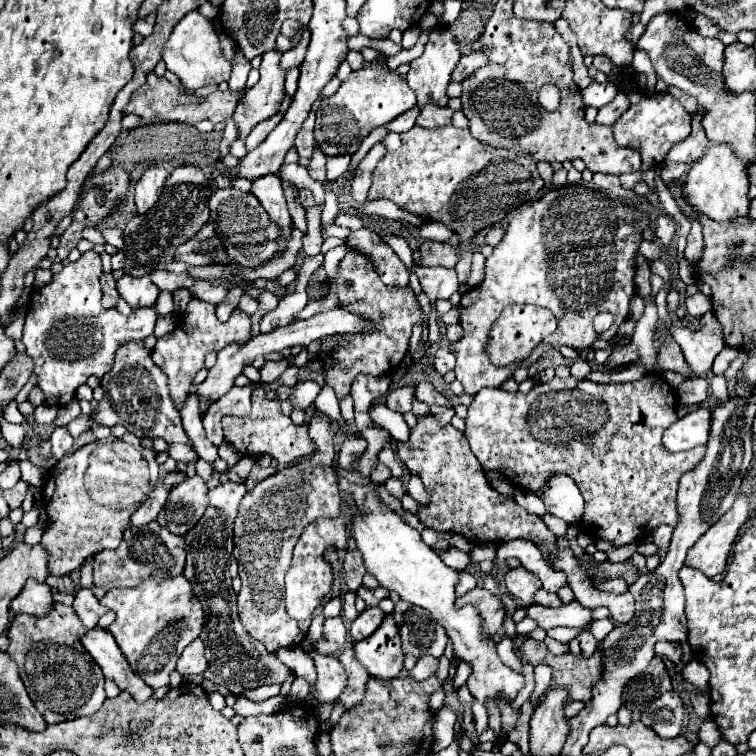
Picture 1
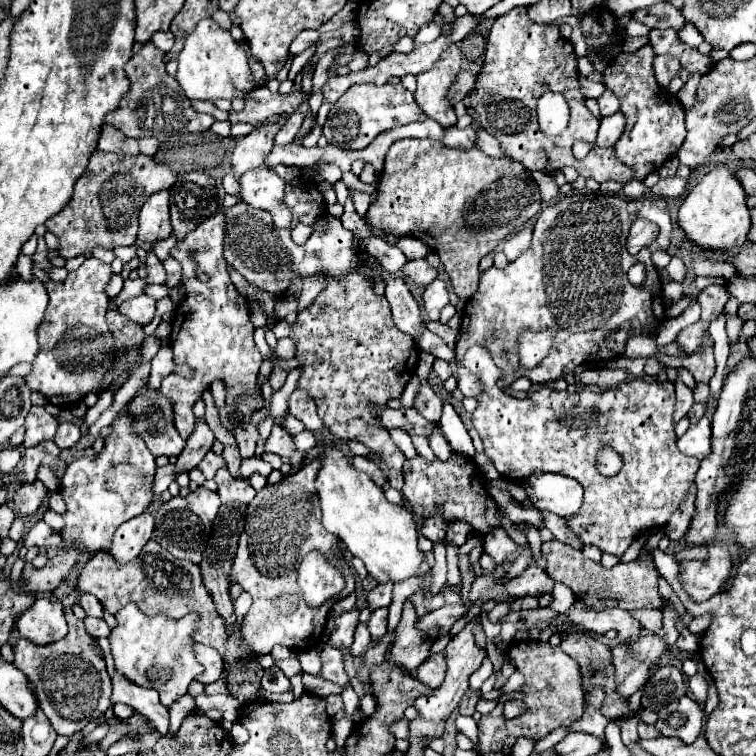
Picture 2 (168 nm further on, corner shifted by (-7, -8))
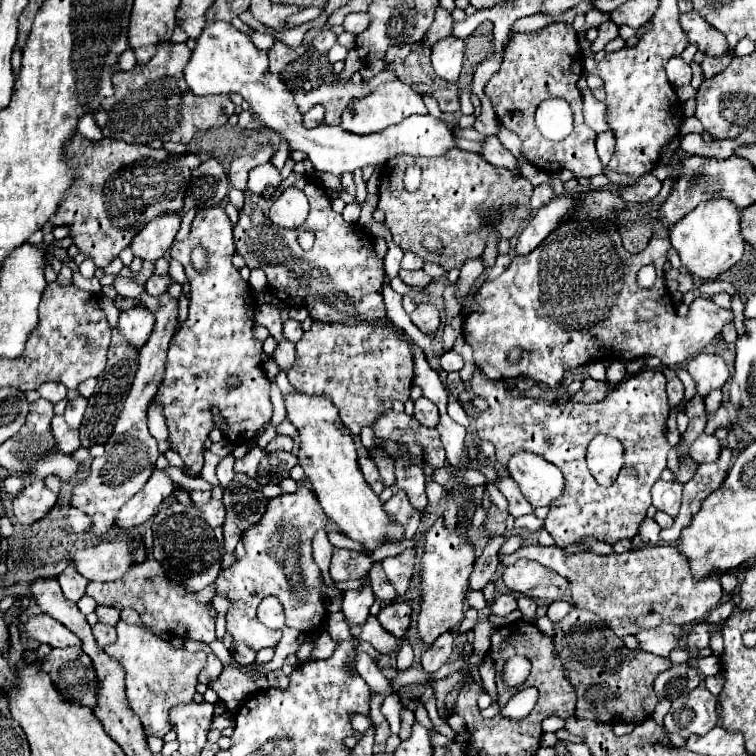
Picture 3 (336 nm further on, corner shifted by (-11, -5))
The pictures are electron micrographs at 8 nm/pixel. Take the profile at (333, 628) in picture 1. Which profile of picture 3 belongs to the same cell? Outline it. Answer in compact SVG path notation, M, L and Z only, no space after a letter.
M361 586L359 590L347 590L343 596L343 614L349 626L363 624L369 616L369 608L375 602L371 586Z

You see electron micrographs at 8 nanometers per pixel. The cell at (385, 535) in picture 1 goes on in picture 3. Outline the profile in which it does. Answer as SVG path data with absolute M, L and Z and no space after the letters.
M299 392L285 396L285 408L291 424L299 430L299 464L305 470L305 476L311 480L311 488L323 508L323 512L337 524L337 528L359 542L369 554L383 544L397 544L403 536L403 524L395 522L383 508L379 496L371 490L363 472L357 464L357 452L351 438L351 432L343 428L339 412L331 400L323 396L303 396Z

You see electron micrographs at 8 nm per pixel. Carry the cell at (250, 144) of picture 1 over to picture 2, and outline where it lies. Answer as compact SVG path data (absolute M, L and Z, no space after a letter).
M293 113L287 123L281 127L281 131L275 135L275 145L287 145L295 139L295 135L299 133L301 129L301 123L305 119L305 113Z

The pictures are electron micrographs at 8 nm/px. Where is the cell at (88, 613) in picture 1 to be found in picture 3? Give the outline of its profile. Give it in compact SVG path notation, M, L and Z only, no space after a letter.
M97 622L97 624L93 626L93 636L95 636L97 644L105 648L107 644L111 644L111 642L115 640L115 628L113 628L113 626L109 626L109 624Z

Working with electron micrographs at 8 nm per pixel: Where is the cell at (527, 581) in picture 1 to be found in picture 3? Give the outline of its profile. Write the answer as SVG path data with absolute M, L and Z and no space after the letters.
M519 560L507 566L503 570L503 582L511 592L519 592L543 602L559 600L569 586L563 576L531 560Z

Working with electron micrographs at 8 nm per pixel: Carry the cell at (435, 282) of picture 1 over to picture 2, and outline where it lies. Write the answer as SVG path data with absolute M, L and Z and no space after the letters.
M435 279L431 285L427 285L423 293L423 303L425 303L425 313L429 321L439 321L441 309L449 303L449 293L445 289L445 283Z

